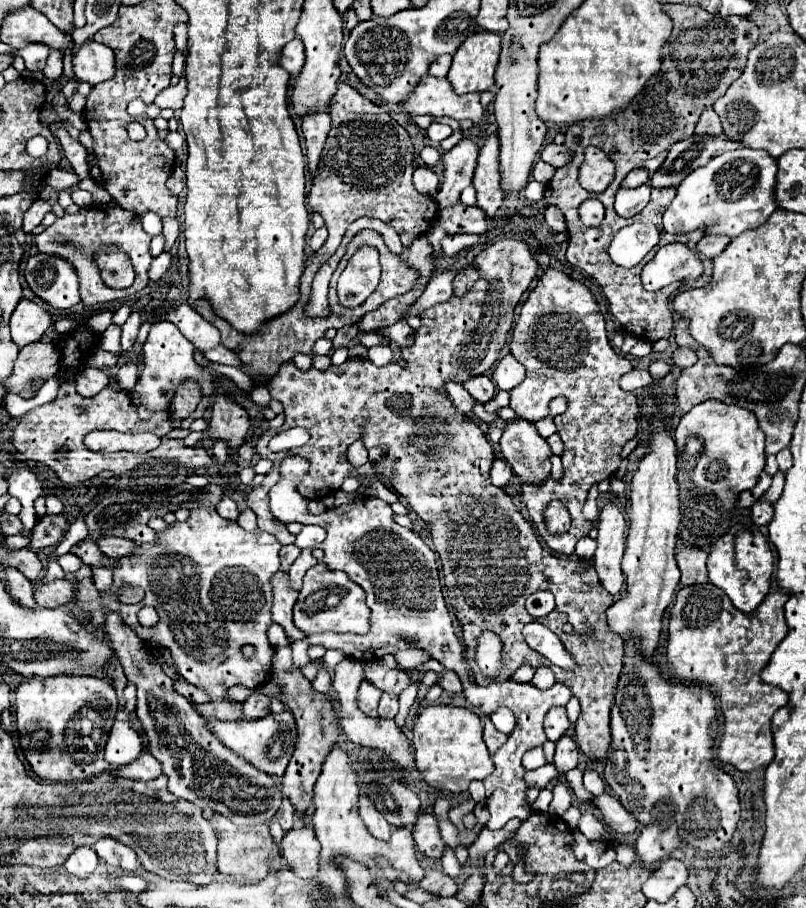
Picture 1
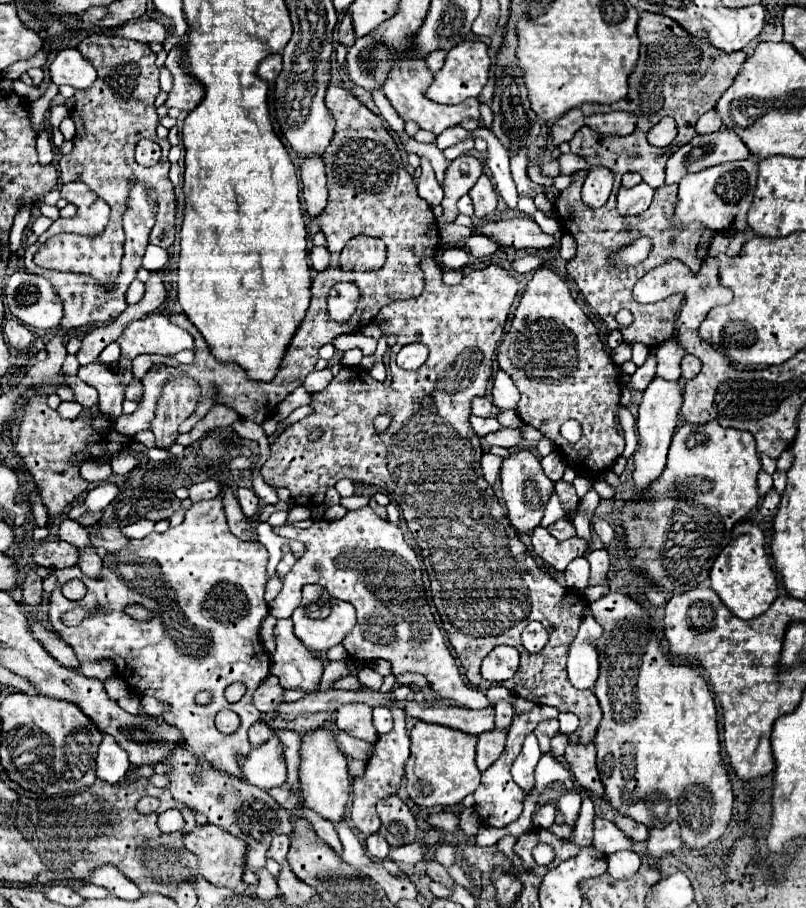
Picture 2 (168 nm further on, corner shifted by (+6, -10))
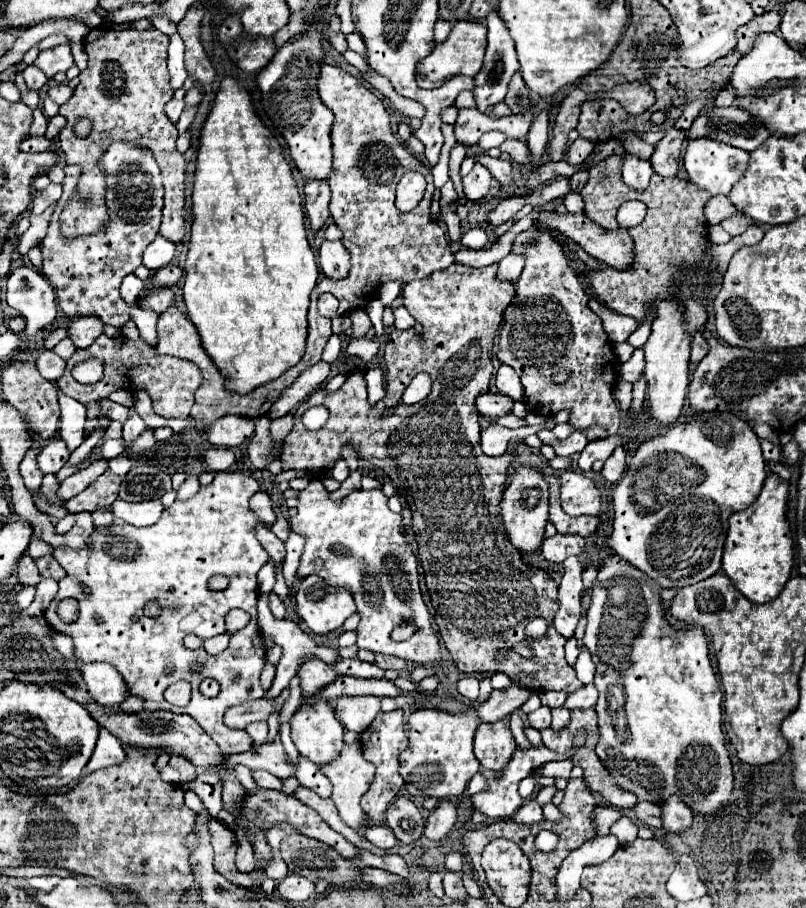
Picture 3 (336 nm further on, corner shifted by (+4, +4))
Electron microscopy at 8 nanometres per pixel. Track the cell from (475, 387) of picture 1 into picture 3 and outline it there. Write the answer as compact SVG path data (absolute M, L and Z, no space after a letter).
M486 392L482 394L478 400L476 400L476 406L478 406L478 412L488 416L488 418L500 418L504 414L510 414L512 412L512 406L514 406L514 400L504 396L504 394L492 394L492 392Z

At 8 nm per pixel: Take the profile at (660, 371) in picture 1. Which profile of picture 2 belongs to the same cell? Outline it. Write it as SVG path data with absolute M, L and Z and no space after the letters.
M668 340L656 348L656 358L658 358L658 368L656 368L656 378L662 380L678 380L680 378L680 360L686 352L676 344L676 340Z

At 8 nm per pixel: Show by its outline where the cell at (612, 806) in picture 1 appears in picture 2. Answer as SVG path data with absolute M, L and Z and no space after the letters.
M616 816L614 818L614 824L630 838L630 840L634 840L634 842L640 842L640 840L646 840L648 838L648 828L644 826L644 824L638 824L638 822L634 822L632 818L626 818L626 816Z

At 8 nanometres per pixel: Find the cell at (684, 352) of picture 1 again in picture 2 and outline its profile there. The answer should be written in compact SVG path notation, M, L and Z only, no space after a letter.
M686 354L686 356L682 358L682 378L684 378L684 380L690 380L690 378L694 378L698 372L700 372L700 360L698 360L696 356L692 356L692 354Z

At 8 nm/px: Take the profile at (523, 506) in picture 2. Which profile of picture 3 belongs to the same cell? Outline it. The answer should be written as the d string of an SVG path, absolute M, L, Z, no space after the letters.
M534 468L516 470L512 474L510 486L504 490L504 496L498 506L500 506L504 530L510 538L510 542L516 546L516 550L522 550L522 554L540 552L546 522L548 522L548 482L544 480L544 474Z

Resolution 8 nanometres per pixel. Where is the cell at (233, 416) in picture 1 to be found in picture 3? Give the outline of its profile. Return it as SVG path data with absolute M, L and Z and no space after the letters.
M260 524L260 526L256 528L256 538L258 538L258 542L266 548L270 560L274 562L274 568L278 570L278 568L282 566L284 558L286 558L284 542L282 542L280 538L276 538L276 534L272 534L272 530L270 530L268 526L264 526L264 524Z

